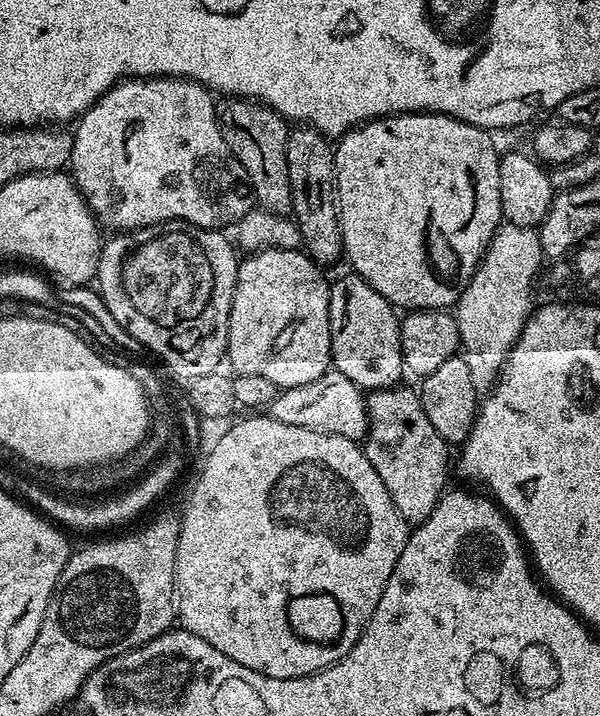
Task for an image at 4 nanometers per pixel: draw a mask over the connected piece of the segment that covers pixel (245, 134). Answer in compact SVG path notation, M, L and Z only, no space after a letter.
M232 98L219 109L218 119L226 146L242 162L242 170L248 175L255 203L279 216L288 216L292 210L290 174L286 166L286 150L290 135L289 121L279 116L273 108L254 100Z

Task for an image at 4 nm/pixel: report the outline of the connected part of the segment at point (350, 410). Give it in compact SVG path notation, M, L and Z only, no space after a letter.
M332 370L323 380L315 380L306 386L290 386L277 391L274 402L266 410L267 416L274 418L278 422L286 422L286 426L302 426L306 430L315 432L329 432L342 438L360 442L368 434L368 405L365 393L350 378L346 378L341 372Z

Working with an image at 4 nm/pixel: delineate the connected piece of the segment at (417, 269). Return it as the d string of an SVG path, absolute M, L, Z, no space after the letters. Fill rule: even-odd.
M402 112L381 116L378 120L369 120L367 124L349 128L343 136L339 137L334 155L336 158L336 208L340 211L343 255L346 260L348 256L349 262L352 263L351 271L361 276L370 286L374 286L374 290L378 290L382 298L389 300L393 308L421 312L448 310L455 305L460 298L461 290L468 285L468 279L480 264L484 251L494 238L504 215L502 198L498 190L501 153L496 152L496 144L492 141L492 136L493 133L489 129L470 126L453 116L443 116L437 112Z

